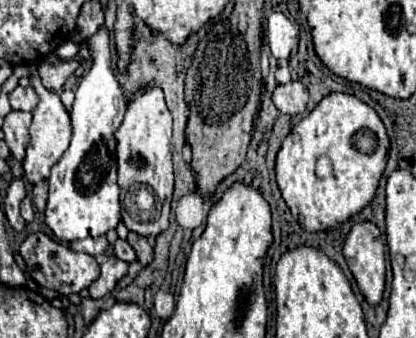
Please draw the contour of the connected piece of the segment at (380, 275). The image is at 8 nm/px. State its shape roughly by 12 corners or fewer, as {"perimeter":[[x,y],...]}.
{"perimeter":[[373,222],[355,224],[343,248],[371,306],[385,292],[385,244]]}

